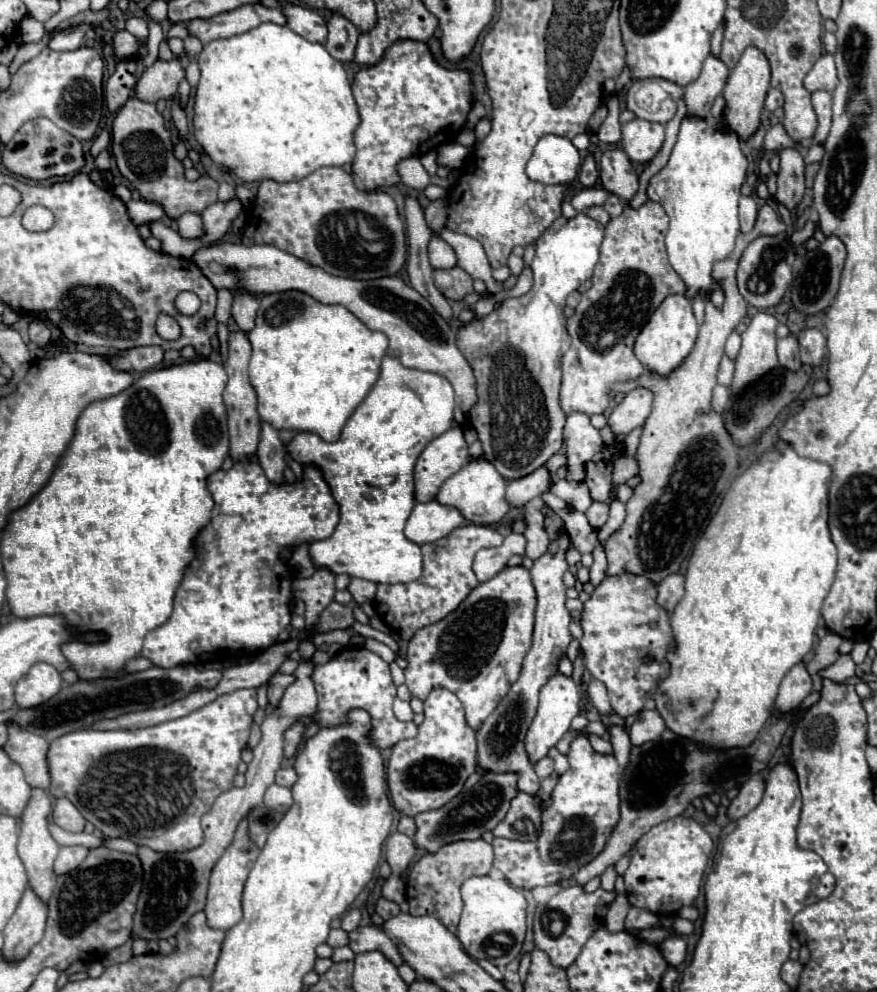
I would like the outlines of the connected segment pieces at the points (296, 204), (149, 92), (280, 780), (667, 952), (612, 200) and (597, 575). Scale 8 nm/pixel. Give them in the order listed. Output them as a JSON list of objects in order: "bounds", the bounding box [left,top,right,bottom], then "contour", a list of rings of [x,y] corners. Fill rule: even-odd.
[{"bounds":[242,167,406,279],"contour":[[[322,167],[292,183],[264,179],[242,243],[274,245],[330,275],[350,279],[392,277],[406,261],[404,225],[394,199],[382,189],[358,189],[342,167]]]},{"bounds":[136,57,186,103],"contour":[[[174,57],[172,61],[158,59],[150,65],[140,81],[136,83],[136,97],[142,101],[156,103],[158,99],[170,99],[178,91],[178,83],[184,79],[186,71],[182,65],[182,57]]]},{"bounds":[276,769,298,789],"contour":[[[278,769],[278,773],[276,773],[276,783],[278,785],[290,789],[296,781],[298,781],[298,775],[296,775],[294,769]]]},{"bounds":[660,935,686,967],"contour":[[[678,935],[666,937],[662,941],[660,949],[662,949],[662,957],[666,957],[668,965],[678,967],[686,959],[686,941],[682,937],[678,937]]]},{"bounds":[604,195,624,217],"contour":[[[610,195],[604,203],[604,209],[610,213],[610,217],[618,217],[624,211],[624,203],[616,195]]]},{"bounds":[590,540,606,587],"contour":[[[598,540],[592,555],[594,555],[594,565],[590,567],[590,583],[594,587],[598,587],[606,579],[606,555],[604,555],[604,549]]]}]

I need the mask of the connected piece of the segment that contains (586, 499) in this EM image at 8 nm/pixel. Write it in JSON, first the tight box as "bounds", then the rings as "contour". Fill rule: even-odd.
{"bounds":[560,483,592,513],"contour":[[[566,483],[562,493],[560,493],[560,497],[564,501],[570,501],[574,505],[574,509],[580,511],[580,513],[586,513],[590,509],[590,505],[592,505],[592,499],[590,499],[586,483],[584,485],[570,485],[570,483]]]}

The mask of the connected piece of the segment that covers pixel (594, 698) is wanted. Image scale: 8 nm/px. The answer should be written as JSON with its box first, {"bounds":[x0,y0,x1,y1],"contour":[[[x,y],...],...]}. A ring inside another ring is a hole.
{"bounds":[588,679,612,713],"contour":[[[592,679],[590,685],[588,685],[588,695],[590,695],[592,705],[594,705],[600,713],[612,713],[610,699],[608,699],[608,691],[606,691],[606,685],[604,685],[604,683]]]}

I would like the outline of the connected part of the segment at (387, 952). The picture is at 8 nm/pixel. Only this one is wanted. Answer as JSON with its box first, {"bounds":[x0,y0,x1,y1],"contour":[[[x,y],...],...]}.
{"bounds":[350,925,404,967],"contour":[[[374,925],[368,927],[358,927],[350,933],[350,949],[354,953],[364,953],[364,951],[380,951],[390,963],[400,967],[404,963],[402,953],[398,951],[398,945],[380,929]]]}

